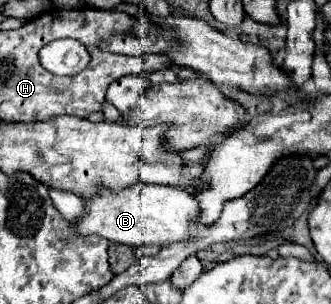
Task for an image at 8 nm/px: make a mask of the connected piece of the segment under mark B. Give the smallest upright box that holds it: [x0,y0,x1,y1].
[74,181,202,247]

